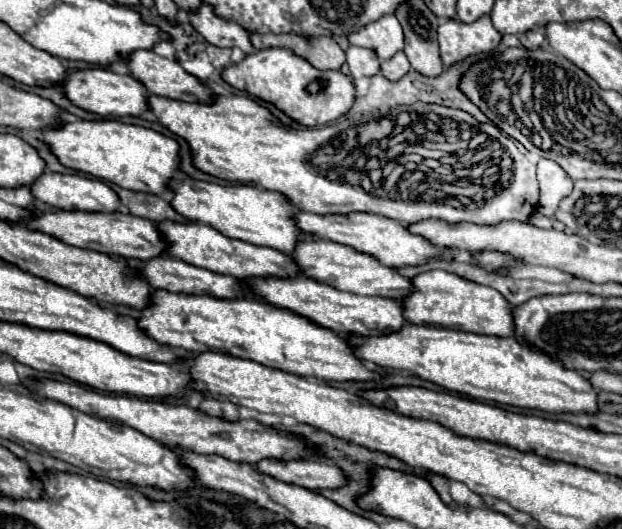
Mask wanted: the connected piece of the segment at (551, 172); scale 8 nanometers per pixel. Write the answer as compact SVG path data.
M550 159L538 161L538 183L540 183L540 213L552 217L560 199L572 193L572 177Z

